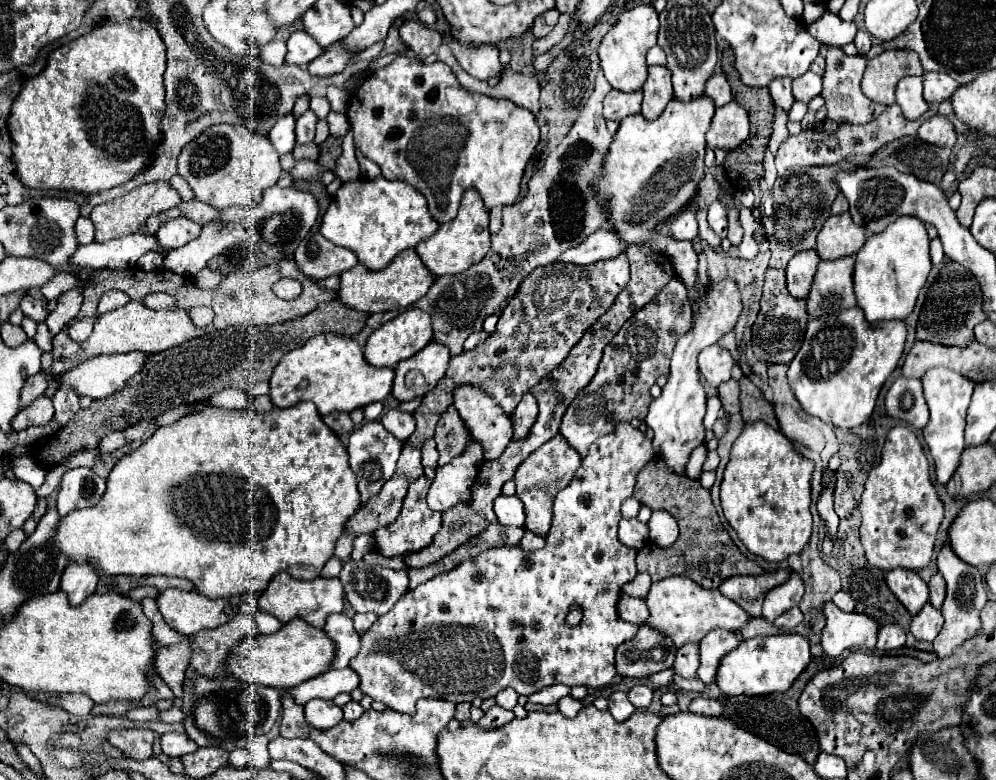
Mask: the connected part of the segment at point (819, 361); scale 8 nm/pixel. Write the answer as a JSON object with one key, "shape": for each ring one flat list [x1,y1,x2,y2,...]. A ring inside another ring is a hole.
{"shape":[[858,306,850,308,848,312,828,316,828,320,810,320,802,348,790,362,790,370,788,370,790,390,794,392,796,400,800,402,806,414,818,416,820,420,834,424,838,428,856,428,872,416,882,384,898,366,898,360,904,352,904,342,906,342,904,322,890,320,890,322,872,324,864,318,862,308]]}

